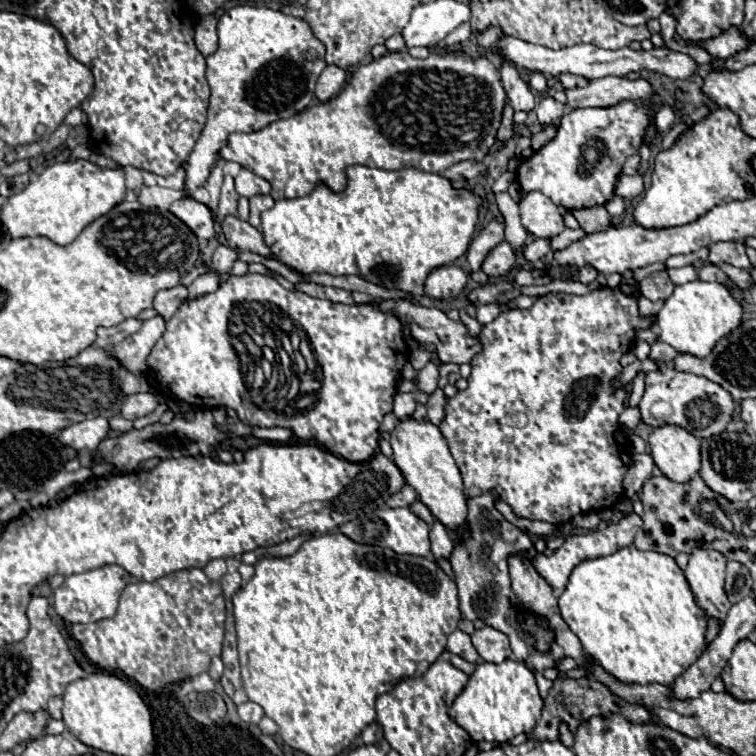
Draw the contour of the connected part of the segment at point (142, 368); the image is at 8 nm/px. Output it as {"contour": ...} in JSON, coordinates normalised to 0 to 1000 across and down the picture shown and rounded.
{"contour":[[[202,418],[200,423],[192,423],[187,437],[179,439],[176,444],[168,444],[160,455],[147,460],[147,471],[157,476],[157,481],[165,481],[171,492],[179,497],[194,497],[194,471],[205,452],[216,444],[218,439],[218,423],[213,418]]]}

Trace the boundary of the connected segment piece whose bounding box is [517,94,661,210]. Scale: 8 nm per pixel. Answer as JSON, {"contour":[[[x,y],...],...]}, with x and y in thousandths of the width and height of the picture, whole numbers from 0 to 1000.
{"contour":[[[869,124],[861,127],[861,135],[864,140],[858,140],[853,132],[824,132],[821,138],[806,143],[763,143],[747,151],[737,167],[737,180],[702,209],[689,212],[689,220],[684,225],[684,241],[689,243],[689,251],[694,257],[702,251],[713,251],[726,259],[737,272],[747,272],[750,278],[792,272],[808,265],[813,241],[821,230],[821,220],[832,206],[845,201],[853,183],[853,172],[861,161],[861,151],[874,140],[874,130]]]}

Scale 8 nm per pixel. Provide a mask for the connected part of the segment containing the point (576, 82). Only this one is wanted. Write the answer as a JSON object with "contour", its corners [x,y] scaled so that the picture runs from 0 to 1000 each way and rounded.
{"contour":[[[742,98],[737,101],[737,106],[745,111],[745,116],[763,116],[763,114],[775,114],[779,106],[770,101],[758,101],[758,98]]]}

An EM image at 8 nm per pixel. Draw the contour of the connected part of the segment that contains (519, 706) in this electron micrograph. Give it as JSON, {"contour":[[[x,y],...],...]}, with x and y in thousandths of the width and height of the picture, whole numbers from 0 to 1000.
{"contour":[[[668,873],[663,878],[631,878],[628,889],[620,894],[618,907],[597,931],[594,947],[628,981],[673,981],[692,968],[702,968],[716,950],[716,939],[718,926],[708,905],[708,892],[692,876]]]}

